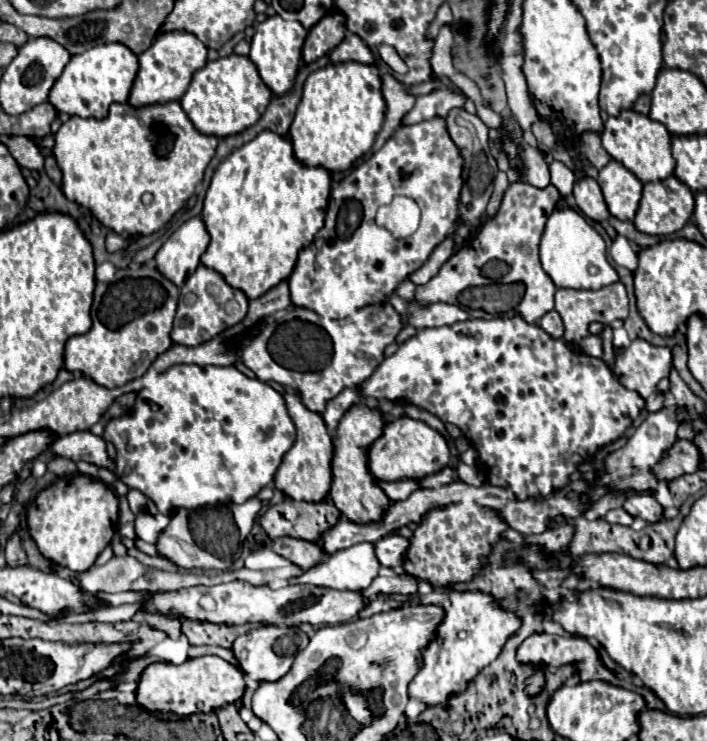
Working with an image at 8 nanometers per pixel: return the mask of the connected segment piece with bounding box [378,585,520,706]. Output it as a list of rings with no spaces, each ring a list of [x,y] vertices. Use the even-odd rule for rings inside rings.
[[[441,587],[428,589],[415,595],[378,594],[389,600],[409,604],[440,604],[444,608],[444,622],[436,628],[436,638],[424,648],[422,666],[408,686],[410,700],[420,700],[426,706],[438,706],[452,694],[462,694],[478,672],[488,666],[502,650],[508,636],[520,628],[520,618],[502,610],[492,596],[482,592],[446,592]]]

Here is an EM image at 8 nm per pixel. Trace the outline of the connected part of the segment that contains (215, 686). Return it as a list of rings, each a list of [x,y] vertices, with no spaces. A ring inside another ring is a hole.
[[[218,656],[190,658],[184,664],[154,662],[144,668],[136,688],[136,702],[148,712],[172,712],[178,717],[187,717],[194,712],[210,712],[222,704],[230,704],[242,698],[246,690],[244,674],[240,668]]]

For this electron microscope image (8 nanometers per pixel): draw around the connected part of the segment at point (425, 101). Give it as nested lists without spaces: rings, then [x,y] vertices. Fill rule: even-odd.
[[[438,86],[430,94],[422,94],[416,98],[414,108],[402,118],[402,124],[410,126],[416,122],[432,120],[436,116],[448,114],[452,108],[464,108],[464,94]]]

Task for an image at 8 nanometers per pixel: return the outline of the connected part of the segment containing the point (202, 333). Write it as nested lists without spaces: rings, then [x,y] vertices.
[[[198,266],[198,270],[180,288],[180,300],[170,338],[172,342],[182,346],[204,344],[214,336],[222,334],[224,330],[240,324],[246,318],[246,312],[248,312],[248,298],[244,296],[244,292],[228,286],[218,272],[206,266]]]

